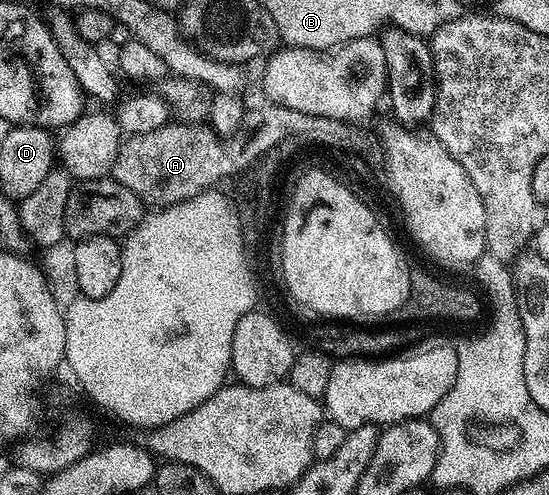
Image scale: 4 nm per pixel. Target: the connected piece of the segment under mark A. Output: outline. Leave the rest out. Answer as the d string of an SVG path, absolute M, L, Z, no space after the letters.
M179 120L169 121L167 126L154 128L154 132L142 132L125 137L112 165L111 177L118 184L130 188L145 207L155 208L161 202L173 202L212 182L234 168L238 161L235 151L224 150L215 138L205 130L195 130Z

